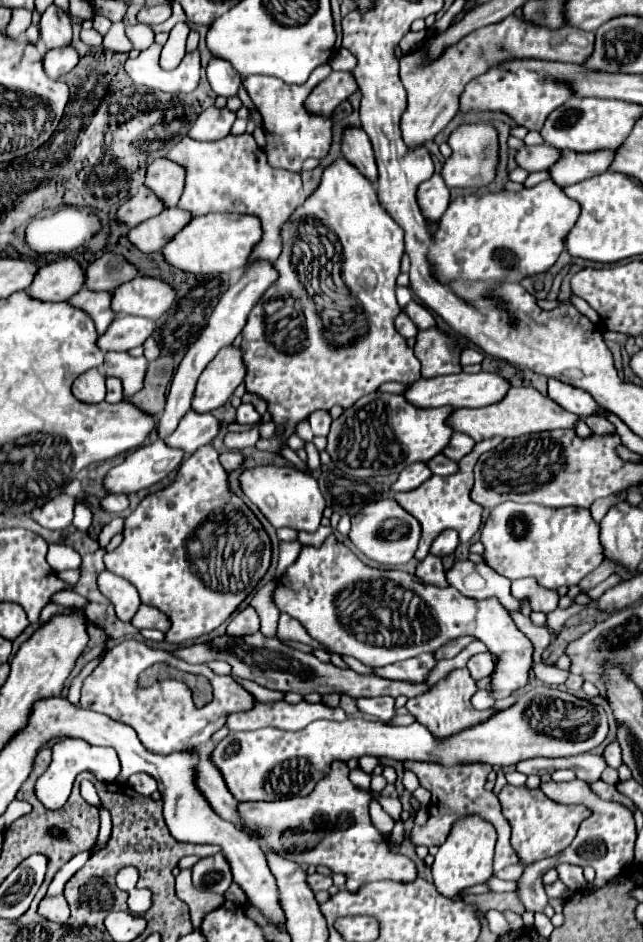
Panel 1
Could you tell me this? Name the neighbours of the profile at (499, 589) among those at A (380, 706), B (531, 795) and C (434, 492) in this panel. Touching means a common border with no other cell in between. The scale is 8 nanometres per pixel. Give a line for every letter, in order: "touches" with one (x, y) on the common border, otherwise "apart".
A: apart
B: apart
C: apart

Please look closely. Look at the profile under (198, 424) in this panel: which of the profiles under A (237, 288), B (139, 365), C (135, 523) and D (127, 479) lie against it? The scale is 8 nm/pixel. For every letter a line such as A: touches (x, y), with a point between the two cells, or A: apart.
A: touches (176, 425)
B: apart
C: touches (197, 449)
D: touches (174, 447)

